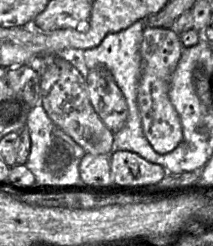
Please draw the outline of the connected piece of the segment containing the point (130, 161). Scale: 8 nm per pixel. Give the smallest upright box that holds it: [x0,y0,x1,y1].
[111,150,166,185]

